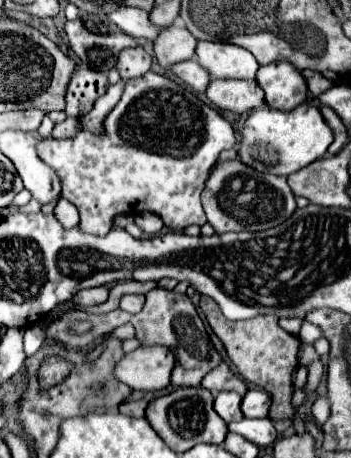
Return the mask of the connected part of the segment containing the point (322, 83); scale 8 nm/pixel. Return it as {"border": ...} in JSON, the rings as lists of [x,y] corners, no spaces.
{"border":[[[305,71],[303,75],[305,75],[305,79],[307,79],[309,91],[311,91],[315,97],[319,97],[323,91],[327,91],[327,89],[333,87],[333,81],[325,79],[325,77],[323,77],[321,73],[317,73],[317,71]]]}

